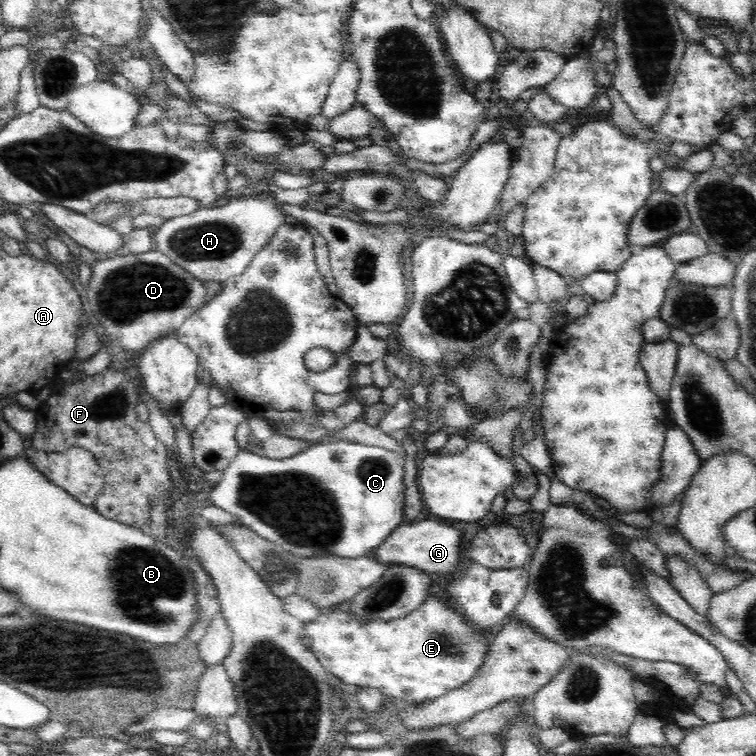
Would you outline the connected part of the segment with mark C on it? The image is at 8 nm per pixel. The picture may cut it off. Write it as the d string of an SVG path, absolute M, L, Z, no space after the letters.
M336 440L328 443L321 442L316 446L312 446L312 448L308 448L308 450L304 450L304 452L290 458L284 458L284 460L270 460L265 456L247 452L246 449L240 450L238 455L232 459L230 466L223 470L223 477L209 492L209 498L215 506L239 518L239 522L245 527L252 529L262 538L281 546L284 550L296 556L305 558L327 556L354 558L374 555L376 548L388 538L389 534L392 534L392 530L396 530L396 526L400 526L405 522L404 498L406 498L406 495L404 495L402 480L404 480L404 465L402 459L396 453L384 450L384 448L378 448L378 446L364 446L364 444Z

